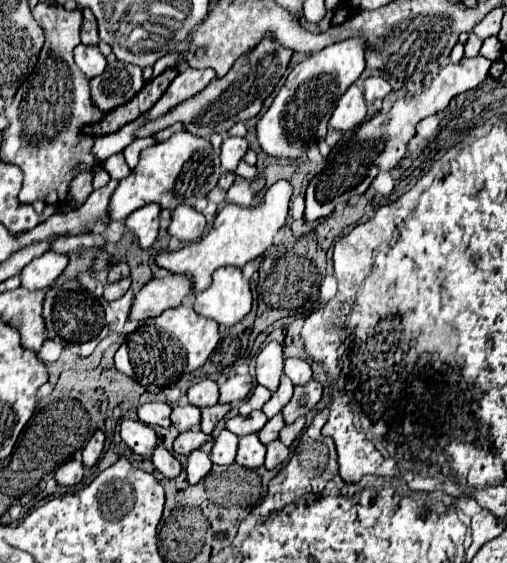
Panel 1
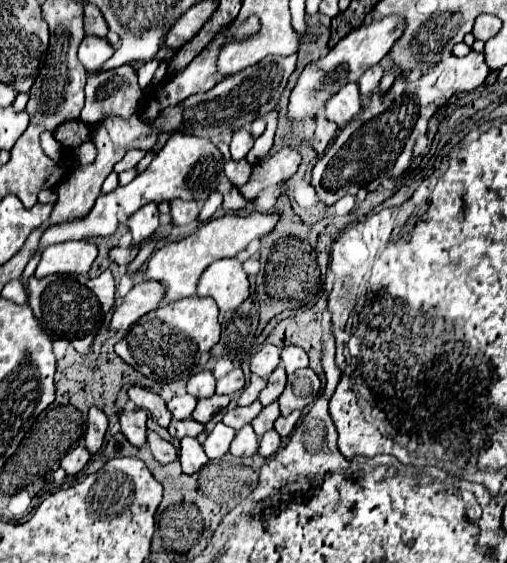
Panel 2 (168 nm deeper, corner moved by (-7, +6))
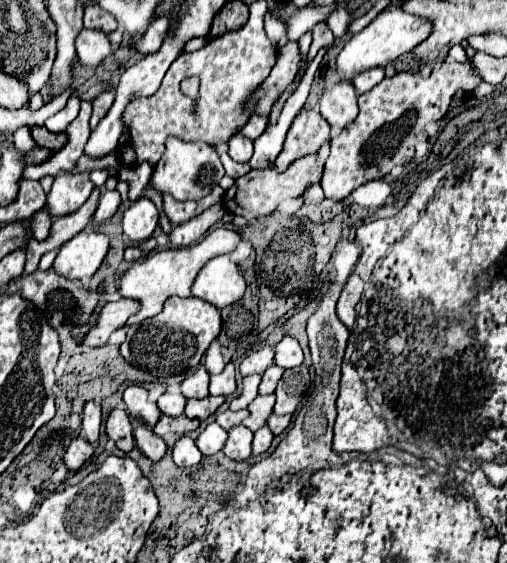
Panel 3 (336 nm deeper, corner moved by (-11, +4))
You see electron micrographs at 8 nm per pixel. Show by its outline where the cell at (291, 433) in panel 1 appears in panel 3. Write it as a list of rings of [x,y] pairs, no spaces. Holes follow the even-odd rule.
[[[272,415],[272,417],[268,419],[268,427],[270,427],[270,431],[272,431],[274,435],[280,435],[280,433],[290,425],[290,421],[292,421],[292,417],[290,417],[290,415],[286,415],[286,417]]]

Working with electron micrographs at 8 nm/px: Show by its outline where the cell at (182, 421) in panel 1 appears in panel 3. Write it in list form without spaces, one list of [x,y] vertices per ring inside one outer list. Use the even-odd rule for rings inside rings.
[[[164,393],[160,399],[158,399],[158,407],[164,415],[172,415],[172,417],[178,417],[184,413],[184,405],[186,405],[186,397],[176,393]]]

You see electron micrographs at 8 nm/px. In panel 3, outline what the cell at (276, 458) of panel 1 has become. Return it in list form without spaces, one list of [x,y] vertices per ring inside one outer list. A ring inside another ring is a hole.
[[[268,427],[258,429],[254,433],[254,441],[252,441],[252,455],[266,453],[270,449],[270,445],[272,445],[272,439],[274,439],[274,435],[272,435],[272,431]]]

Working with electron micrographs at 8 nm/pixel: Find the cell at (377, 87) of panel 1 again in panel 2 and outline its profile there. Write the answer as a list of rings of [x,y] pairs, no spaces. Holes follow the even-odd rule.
[[[376,65],[376,67],[370,67],[360,79],[358,79],[358,89],[360,89],[360,93],[366,97],[366,95],[370,95],[376,87],[378,87],[378,83],[380,83],[380,79],[382,79],[382,75],[384,75],[384,69],[380,67],[380,65]]]

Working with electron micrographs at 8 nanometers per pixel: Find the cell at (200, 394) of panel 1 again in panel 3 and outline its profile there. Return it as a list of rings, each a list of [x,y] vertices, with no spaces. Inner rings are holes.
[[[200,365],[194,375],[186,377],[182,381],[182,395],[186,399],[204,399],[204,397],[208,397],[210,395],[208,393],[208,381],[210,381],[210,375],[208,375],[206,367]]]

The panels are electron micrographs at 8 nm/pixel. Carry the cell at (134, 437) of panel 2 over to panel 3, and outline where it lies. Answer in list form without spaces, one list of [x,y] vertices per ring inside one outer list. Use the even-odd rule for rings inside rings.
[[[114,409],[106,421],[106,433],[110,439],[116,441],[116,447],[122,451],[132,451],[136,447],[136,441],[132,437],[132,421],[124,409]]]

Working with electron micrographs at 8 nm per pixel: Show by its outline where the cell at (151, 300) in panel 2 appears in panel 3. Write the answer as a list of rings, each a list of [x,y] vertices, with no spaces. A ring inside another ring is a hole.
[[[130,297],[106,303],[96,327],[84,337],[84,345],[92,345],[92,347],[104,345],[112,335],[112,331],[124,327],[126,321],[132,317],[132,313],[136,313],[136,309],[140,309],[140,301],[132,301]]]

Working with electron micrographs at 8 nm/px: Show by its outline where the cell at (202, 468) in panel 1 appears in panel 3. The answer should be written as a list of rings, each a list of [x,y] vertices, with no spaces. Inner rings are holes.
[[[188,435],[180,437],[180,441],[174,445],[172,453],[174,453],[174,463],[178,467],[192,467],[202,461],[202,453],[200,453],[200,449],[196,449],[196,441],[190,439]]]

